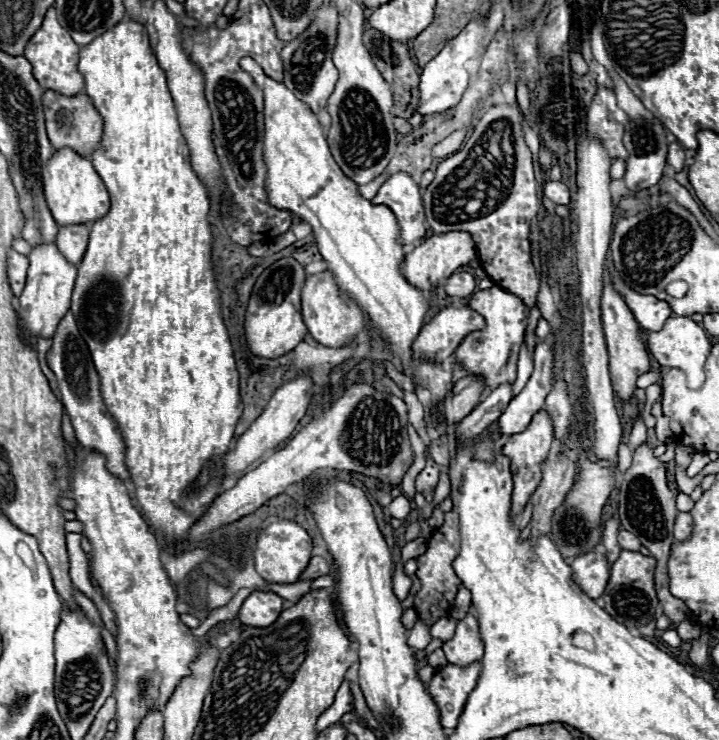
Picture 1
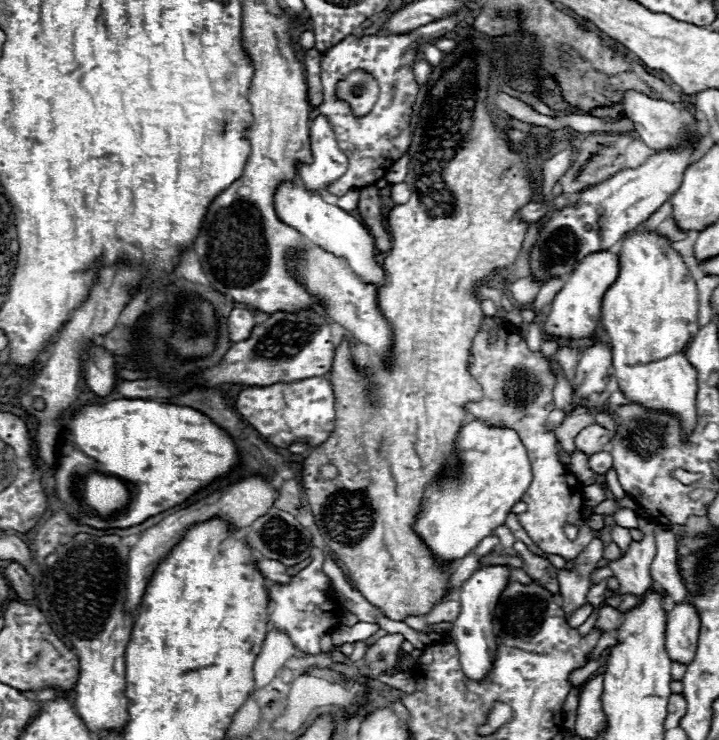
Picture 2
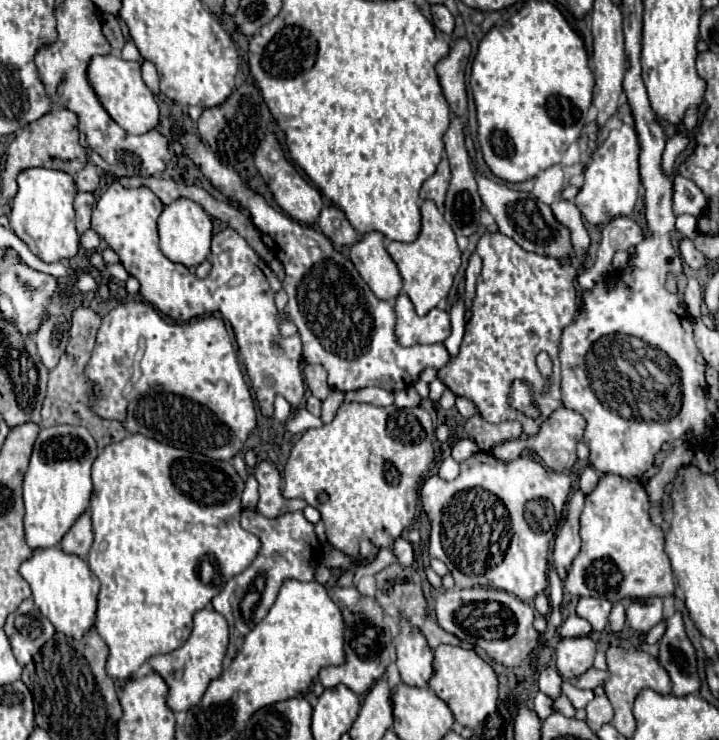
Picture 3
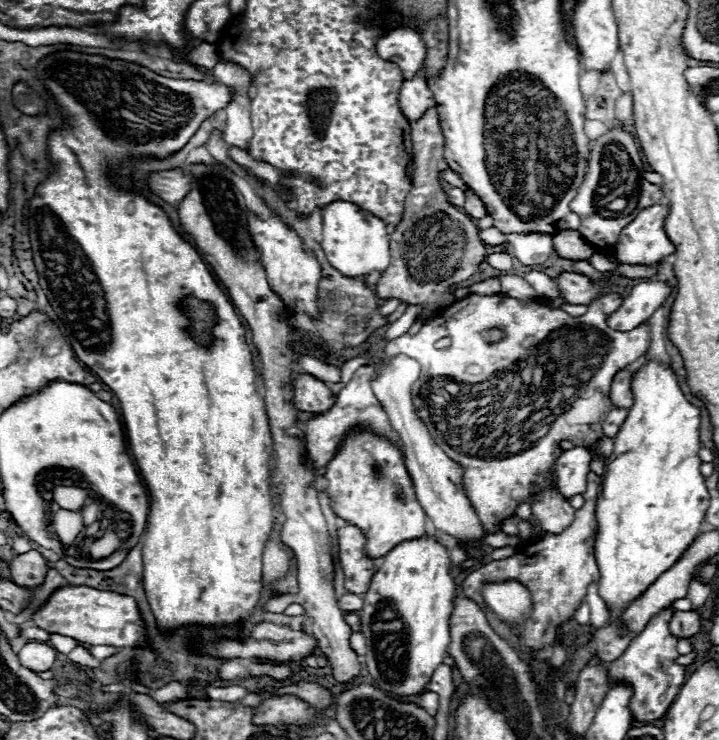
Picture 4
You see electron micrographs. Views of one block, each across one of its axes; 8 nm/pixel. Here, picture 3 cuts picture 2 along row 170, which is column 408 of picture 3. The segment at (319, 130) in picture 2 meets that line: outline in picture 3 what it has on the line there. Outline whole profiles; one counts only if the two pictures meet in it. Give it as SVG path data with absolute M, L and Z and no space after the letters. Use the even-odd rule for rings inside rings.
M402 292L396 298L396 314L398 314L398 342L402 346L412 346L412 344L438 344L444 342L450 336L450 314L444 310L430 310L426 318L420 318L414 312L414 306L410 298Z

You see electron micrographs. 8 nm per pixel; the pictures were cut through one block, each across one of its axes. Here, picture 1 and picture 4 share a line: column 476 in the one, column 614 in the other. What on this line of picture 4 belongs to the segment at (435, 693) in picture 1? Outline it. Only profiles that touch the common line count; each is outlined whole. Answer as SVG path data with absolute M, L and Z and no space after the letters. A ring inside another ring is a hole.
M666 608L666 610L658 612L648 622L646 630L642 630L642 634L638 634L636 638L632 638L628 650L608 666L610 684L614 680L624 680L626 684L630 684L634 688L634 696L630 700L630 710L632 710L632 716L640 722L660 720L668 712L670 704L676 700L676 696L680 692L680 686L686 680L684 666L676 664L676 658L680 654L676 650L678 638L674 638L670 634L672 614L674 614L672 608Z

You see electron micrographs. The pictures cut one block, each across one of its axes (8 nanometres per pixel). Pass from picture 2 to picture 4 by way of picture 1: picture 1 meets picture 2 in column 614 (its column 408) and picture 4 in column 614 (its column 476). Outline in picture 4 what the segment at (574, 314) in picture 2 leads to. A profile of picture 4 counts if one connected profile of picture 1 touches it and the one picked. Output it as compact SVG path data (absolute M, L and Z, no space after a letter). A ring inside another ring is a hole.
M656 204L642 210L642 214L622 230L614 258L620 264L654 264L674 254L676 248L664 228L668 212L668 204Z

